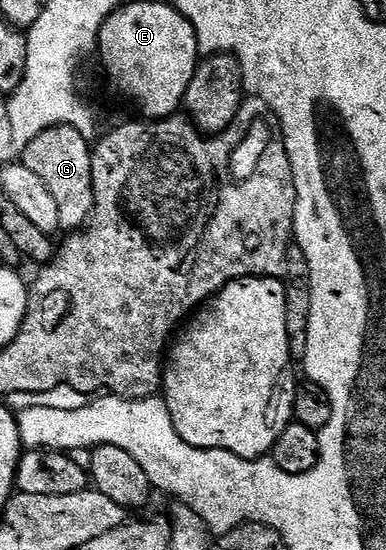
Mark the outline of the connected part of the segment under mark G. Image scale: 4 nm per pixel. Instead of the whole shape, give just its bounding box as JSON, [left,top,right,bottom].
[22,125,94,232]

